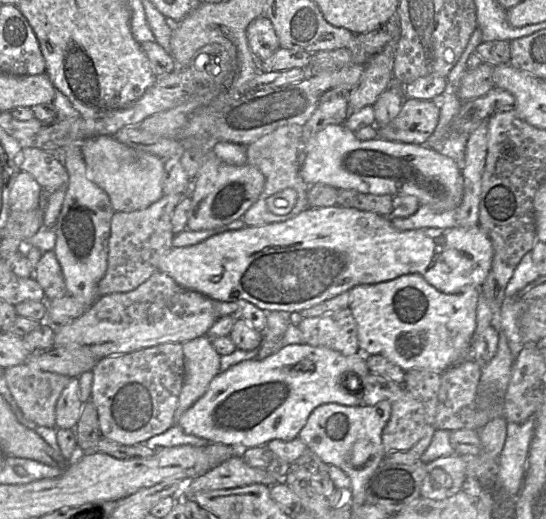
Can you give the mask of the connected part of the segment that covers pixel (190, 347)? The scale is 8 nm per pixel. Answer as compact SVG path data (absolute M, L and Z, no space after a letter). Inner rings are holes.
M200 336L182 344L185 379L175 410L175 424L179 417L207 391L212 379L221 372L221 355L207 336Z

